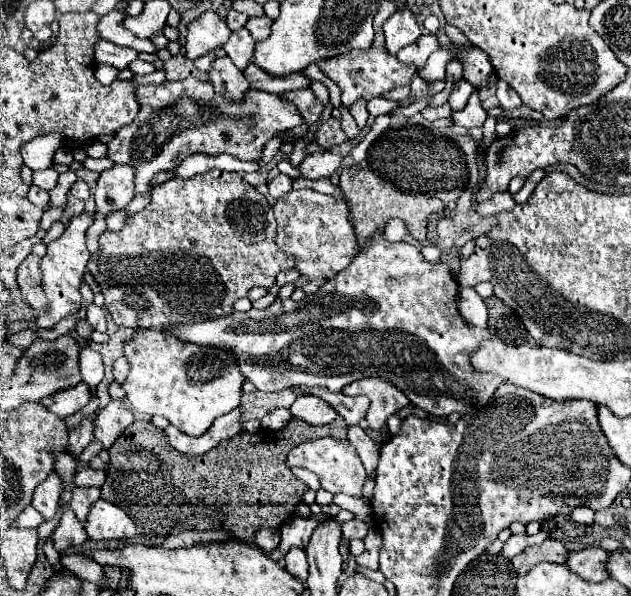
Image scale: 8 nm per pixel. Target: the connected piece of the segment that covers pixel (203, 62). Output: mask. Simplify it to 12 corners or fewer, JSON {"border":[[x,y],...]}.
{"border":[[223,49],[205,53],[195,61],[195,67],[209,73],[211,63],[225,55]]}

